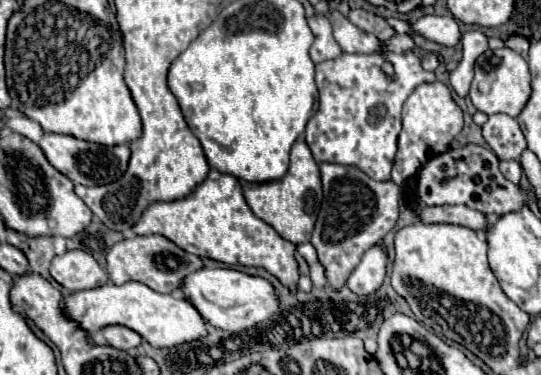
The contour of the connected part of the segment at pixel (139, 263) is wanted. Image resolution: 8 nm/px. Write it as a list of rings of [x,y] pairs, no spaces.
[[[163,235],[123,239],[107,251],[107,273],[115,285],[123,285],[127,281],[139,281],[157,293],[179,291],[181,279],[201,267],[203,267],[203,261],[199,257],[181,251],[175,243],[165,239]]]

